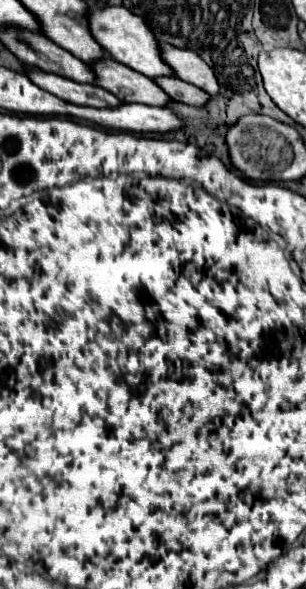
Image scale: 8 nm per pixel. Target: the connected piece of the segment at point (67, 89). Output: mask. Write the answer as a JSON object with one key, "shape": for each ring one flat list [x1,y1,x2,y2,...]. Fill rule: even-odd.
{"shape":[[29,69,27,71,29,79,33,83,37,83,41,89,57,95,59,99,77,103,77,105,89,105,89,107,117,107,117,103,123,103,121,99,117,99,113,93,95,87,95,85,83,85,83,83,75,83,67,77,59,77,53,73,45,73,39,69]]}

